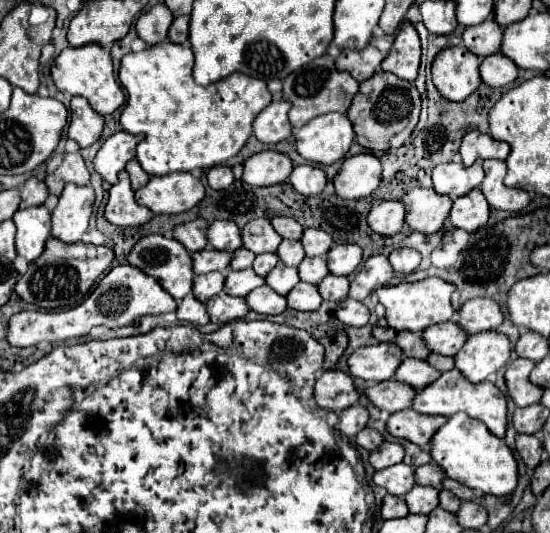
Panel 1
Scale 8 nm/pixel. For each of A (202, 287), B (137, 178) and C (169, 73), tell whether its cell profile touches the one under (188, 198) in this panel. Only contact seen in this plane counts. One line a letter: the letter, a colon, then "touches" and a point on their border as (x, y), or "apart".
A: apart
B: touches (143, 186)
C: touches (172, 172)

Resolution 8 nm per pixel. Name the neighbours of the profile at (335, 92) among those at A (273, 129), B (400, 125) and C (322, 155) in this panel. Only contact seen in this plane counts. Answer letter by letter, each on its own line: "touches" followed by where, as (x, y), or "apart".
A: touches (288, 113)
B: touches (352, 97)
C: touches (317, 116)

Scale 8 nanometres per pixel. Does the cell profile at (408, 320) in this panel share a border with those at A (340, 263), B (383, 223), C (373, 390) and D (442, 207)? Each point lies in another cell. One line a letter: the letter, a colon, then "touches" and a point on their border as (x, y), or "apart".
A: apart
B: apart
C: apart
D: apart

